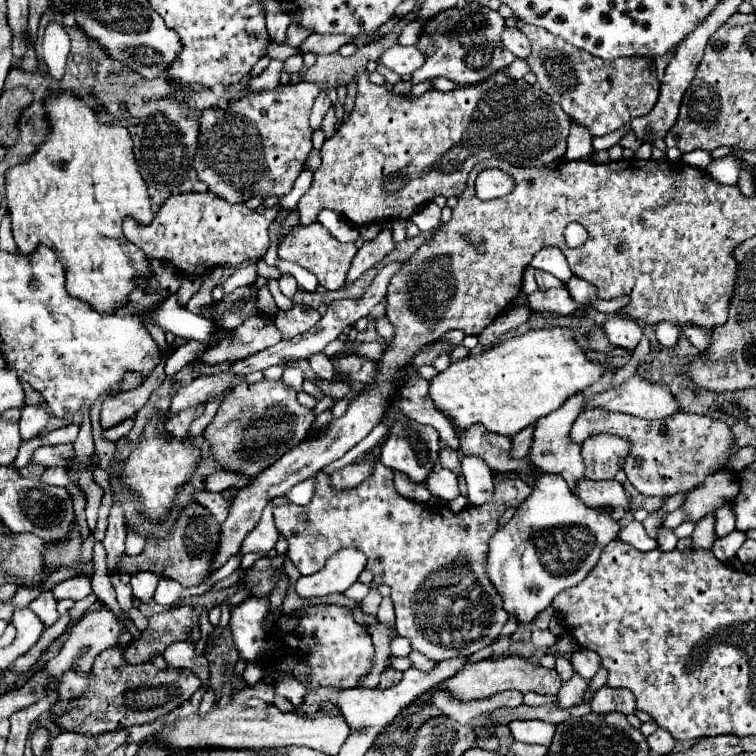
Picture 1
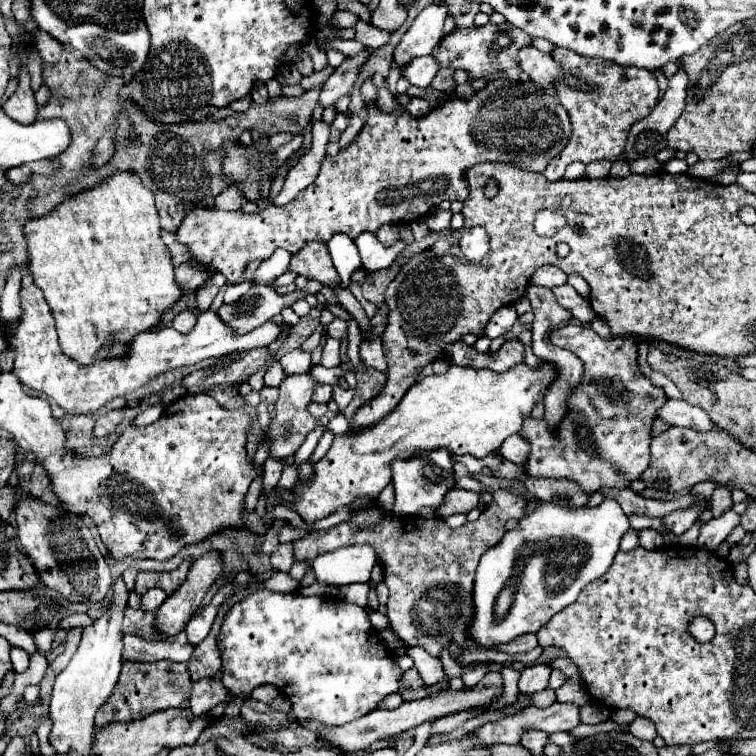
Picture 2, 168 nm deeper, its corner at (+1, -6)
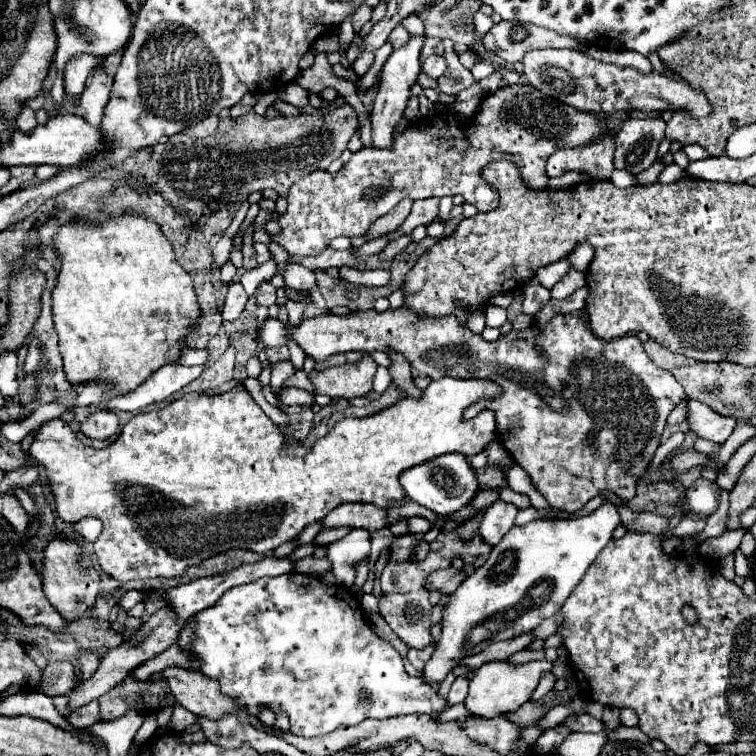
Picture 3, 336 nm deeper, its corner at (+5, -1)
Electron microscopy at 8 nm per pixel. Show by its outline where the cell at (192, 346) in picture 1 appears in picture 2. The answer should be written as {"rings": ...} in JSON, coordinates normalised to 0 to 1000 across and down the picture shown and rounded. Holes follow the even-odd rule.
{"rings":[[[406,370],[401,384],[390,384],[385,389],[372,392],[358,378],[337,376],[316,399],[295,402],[287,415],[300,431],[313,437],[313,442],[324,442],[324,439],[345,431],[348,426],[358,423],[361,418],[372,415],[374,407],[385,407],[388,399],[403,394],[406,389],[419,389],[427,378],[430,376],[425,376],[425,373]]]}

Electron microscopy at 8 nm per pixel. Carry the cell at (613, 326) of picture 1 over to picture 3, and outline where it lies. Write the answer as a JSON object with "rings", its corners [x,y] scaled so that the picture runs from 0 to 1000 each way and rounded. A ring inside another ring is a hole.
{"rings":[[[911,530],[909,544],[911,552],[906,552],[906,560],[911,562],[911,570],[946,586],[959,586],[975,562],[970,552],[956,552],[951,546],[943,546],[938,538],[933,538],[925,530]]]}

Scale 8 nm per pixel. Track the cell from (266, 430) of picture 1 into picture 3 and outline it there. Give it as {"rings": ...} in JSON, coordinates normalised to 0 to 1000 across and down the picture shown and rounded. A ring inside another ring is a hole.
{"rings":[[[483,467],[480,475],[470,483],[435,485],[430,491],[414,488],[409,493],[409,501],[417,512],[417,520],[467,528],[467,525],[480,525],[485,517],[491,517],[496,485],[499,480]]]}

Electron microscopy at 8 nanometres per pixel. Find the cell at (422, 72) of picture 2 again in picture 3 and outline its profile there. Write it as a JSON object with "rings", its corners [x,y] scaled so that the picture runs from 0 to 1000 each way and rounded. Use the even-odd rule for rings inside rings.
{"rings":[[[570,73],[570,75],[565,75],[560,83],[557,83],[557,94],[562,97],[562,99],[567,99],[570,104],[578,104],[581,99],[586,99],[586,94],[589,94],[589,78],[586,75],[581,75],[581,73]]]}

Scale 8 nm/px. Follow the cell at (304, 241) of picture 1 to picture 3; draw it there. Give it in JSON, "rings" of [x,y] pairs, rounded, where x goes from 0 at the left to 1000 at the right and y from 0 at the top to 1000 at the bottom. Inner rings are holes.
{"rings":[[[515,462],[515,475],[517,475],[515,493],[520,499],[520,507],[533,512],[538,517],[538,522],[552,525],[552,520],[557,520],[557,517],[544,504],[544,483],[541,483],[541,478],[536,478],[536,472],[530,472],[530,467],[522,467],[520,462]]]}

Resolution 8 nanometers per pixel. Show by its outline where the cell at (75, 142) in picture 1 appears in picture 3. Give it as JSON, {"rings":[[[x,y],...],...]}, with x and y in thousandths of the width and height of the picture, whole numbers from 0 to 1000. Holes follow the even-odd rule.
{"rings":[[[160,282],[160,284],[144,284],[136,295],[123,295],[123,292],[89,292],[75,300],[70,311],[67,329],[75,335],[75,343],[81,348],[75,372],[67,388],[67,406],[70,406],[70,427],[73,438],[78,443],[78,467],[83,472],[86,483],[86,496],[91,507],[107,507],[107,504],[136,504],[136,507],[155,507],[160,520],[176,517],[187,504],[192,504],[200,493],[205,493],[213,483],[229,480],[237,472],[237,464],[242,459],[242,451],[247,446],[247,435],[261,425],[263,417],[263,403],[261,393],[255,385],[255,372],[250,361],[234,348],[224,316],[213,308],[213,303],[205,298],[202,290],[192,284],[179,284],[179,282]]]}

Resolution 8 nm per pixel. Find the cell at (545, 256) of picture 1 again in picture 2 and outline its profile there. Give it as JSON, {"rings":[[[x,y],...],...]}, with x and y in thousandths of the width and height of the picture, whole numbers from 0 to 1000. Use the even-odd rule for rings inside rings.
{"rings":[[[716,352],[702,368],[702,376],[721,378],[721,381],[734,381],[747,373],[750,373],[750,362],[742,360],[737,352]]]}

